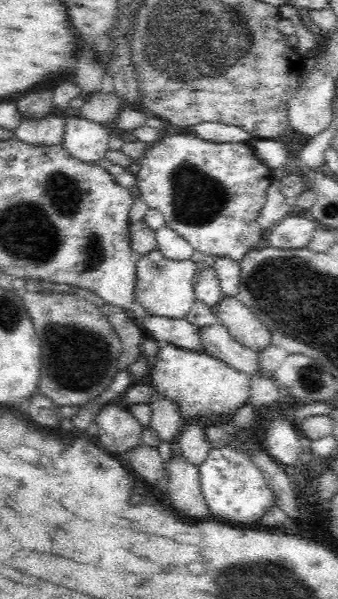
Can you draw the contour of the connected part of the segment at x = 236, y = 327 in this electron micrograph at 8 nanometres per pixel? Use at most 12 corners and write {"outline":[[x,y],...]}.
{"outline":[[237,297],[215,315],[235,341],[255,352],[272,344],[265,324]]}

